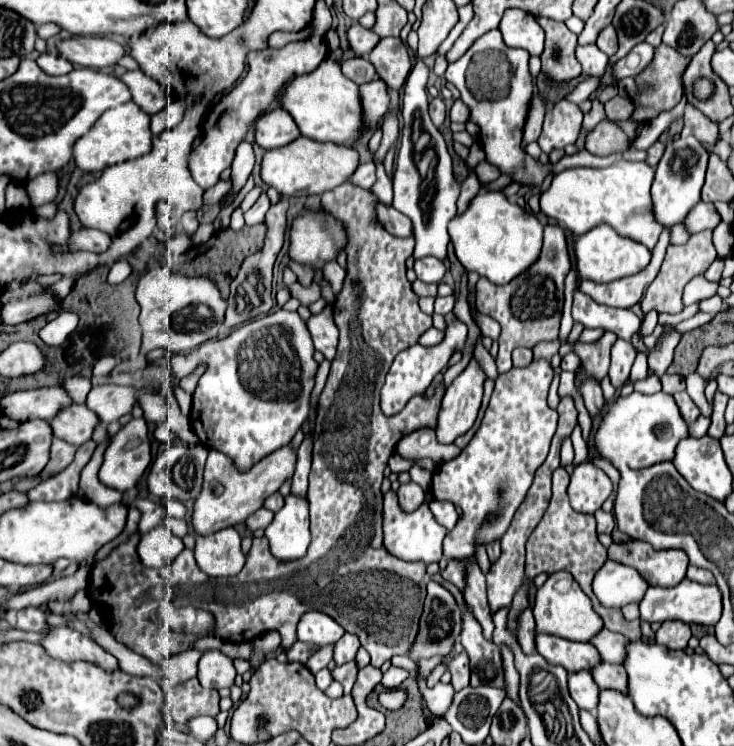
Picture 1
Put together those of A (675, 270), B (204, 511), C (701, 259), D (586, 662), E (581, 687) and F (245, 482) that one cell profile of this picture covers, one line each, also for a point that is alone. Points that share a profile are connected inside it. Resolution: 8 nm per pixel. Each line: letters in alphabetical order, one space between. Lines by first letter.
A C
B F
D
E

